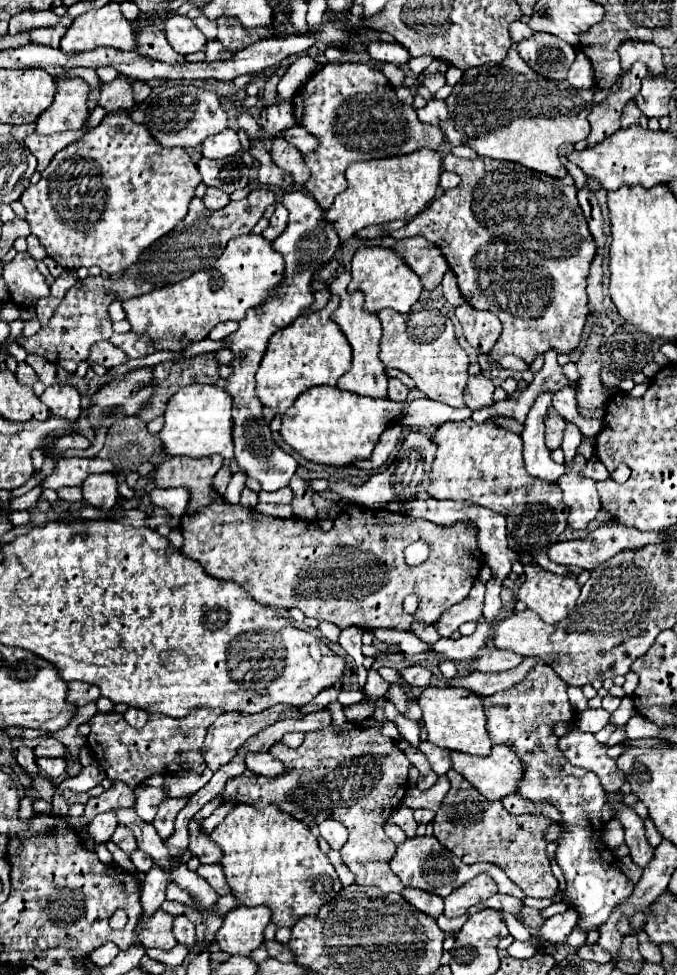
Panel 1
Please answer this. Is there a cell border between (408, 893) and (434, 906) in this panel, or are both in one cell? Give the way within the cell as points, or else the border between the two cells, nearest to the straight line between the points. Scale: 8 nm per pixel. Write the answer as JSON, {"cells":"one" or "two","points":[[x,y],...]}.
{"cells":"one","points":[[433,907]]}

